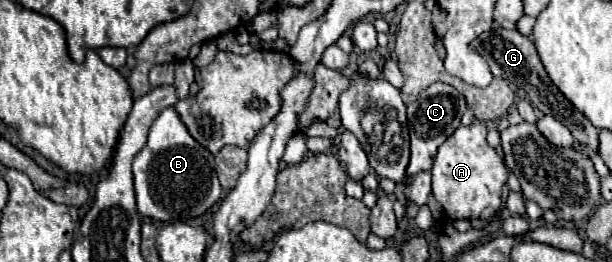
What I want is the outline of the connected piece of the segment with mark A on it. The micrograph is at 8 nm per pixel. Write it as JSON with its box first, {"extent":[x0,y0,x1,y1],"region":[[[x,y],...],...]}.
{"extent":[432,120,508,220],"region":[[[474,120],[470,126],[456,128],[454,134],[438,148],[432,166],[432,194],[442,204],[450,220],[488,220],[502,208],[502,188],[506,178],[508,170],[502,156],[486,142],[486,124]]]}

